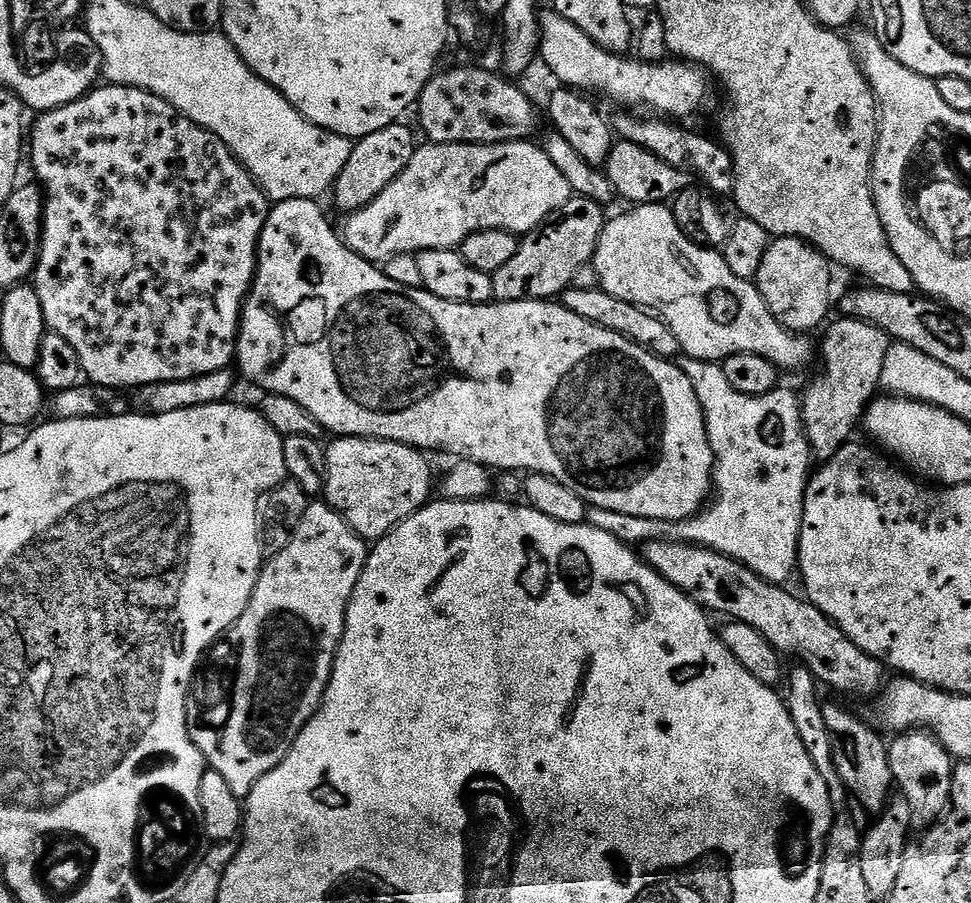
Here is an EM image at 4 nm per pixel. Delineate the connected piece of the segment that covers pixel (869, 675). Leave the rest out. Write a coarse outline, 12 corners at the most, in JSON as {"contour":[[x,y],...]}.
{"contour":[[713,548],[642,558],[712,614],[805,656],[825,689],[873,697],[885,665],[807,599]]}

